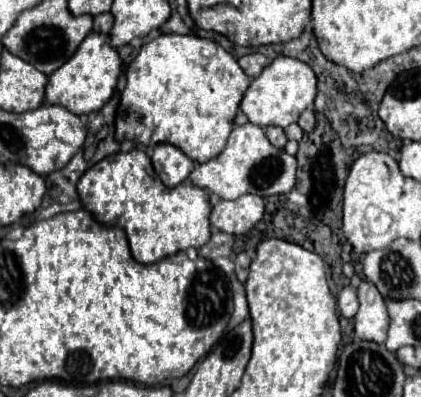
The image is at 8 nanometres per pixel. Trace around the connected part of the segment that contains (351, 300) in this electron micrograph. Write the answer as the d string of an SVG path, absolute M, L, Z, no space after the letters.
M345 286L341 292L339 292L339 298L337 298L337 304L339 304L339 310L345 318L353 318L357 314L357 308L359 308L359 302L357 302L357 290L351 288L351 286Z

